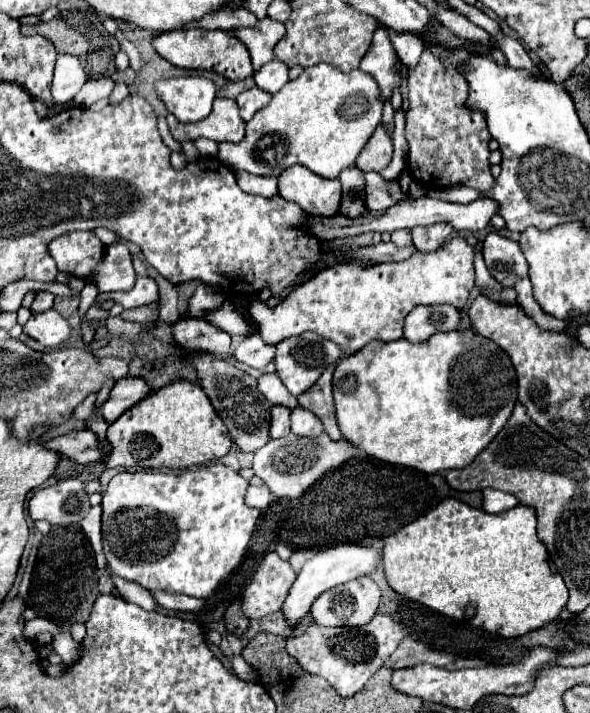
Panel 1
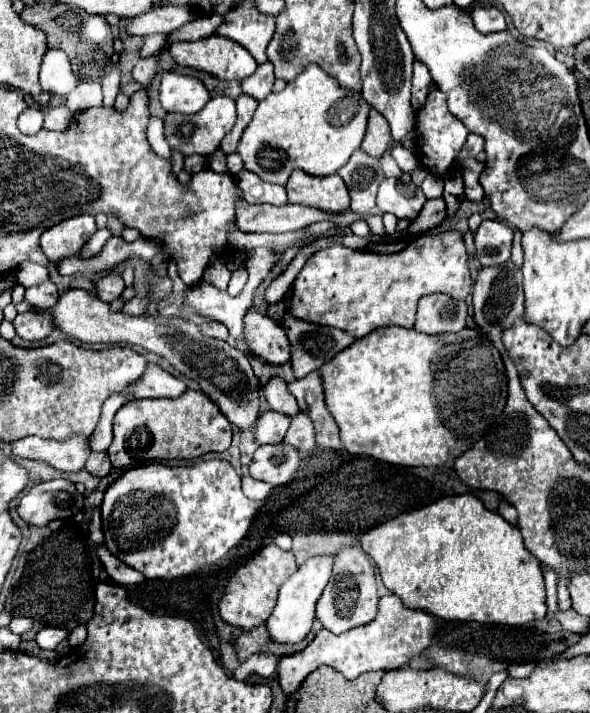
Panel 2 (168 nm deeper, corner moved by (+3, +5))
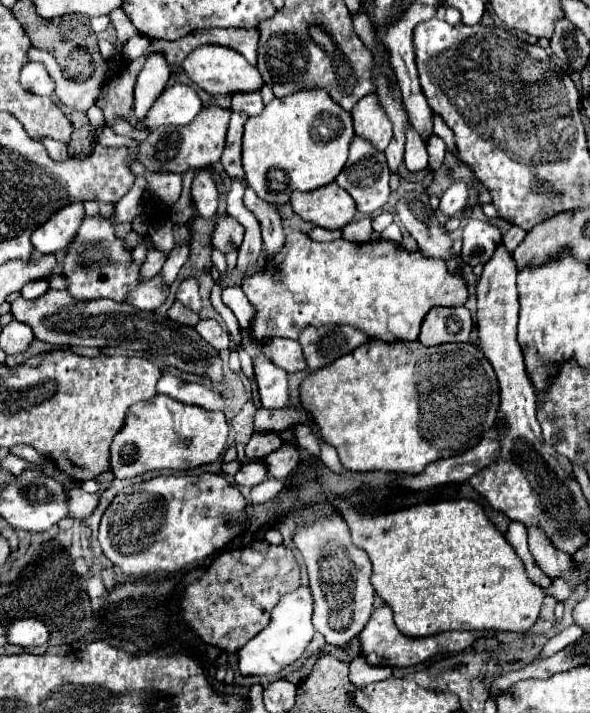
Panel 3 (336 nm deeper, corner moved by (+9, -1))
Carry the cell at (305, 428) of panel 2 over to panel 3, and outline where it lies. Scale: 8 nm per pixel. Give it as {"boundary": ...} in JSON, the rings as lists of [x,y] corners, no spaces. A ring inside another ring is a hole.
{"boundary":[[[283,443],[277,451],[273,451],[271,455],[267,455],[263,459],[263,463],[267,467],[269,477],[273,477],[273,479],[287,479],[289,473],[299,463],[299,451],[291,443]]]}

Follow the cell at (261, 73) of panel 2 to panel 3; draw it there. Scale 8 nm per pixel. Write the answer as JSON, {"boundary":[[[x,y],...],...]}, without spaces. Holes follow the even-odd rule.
{"boundary":[[[235,93],[231,99],[231,111],[243,111],[249,117],[259,115],[263,109],[263,101],[259,93]]]}

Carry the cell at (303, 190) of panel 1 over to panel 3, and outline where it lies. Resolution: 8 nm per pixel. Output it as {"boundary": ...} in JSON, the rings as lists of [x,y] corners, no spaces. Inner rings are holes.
{"boundary":[[[337,183],[307,193],[295,191],[291,195],[291,207],[301,219],[329,231],[341,231],[357,215],[351,195]]]}

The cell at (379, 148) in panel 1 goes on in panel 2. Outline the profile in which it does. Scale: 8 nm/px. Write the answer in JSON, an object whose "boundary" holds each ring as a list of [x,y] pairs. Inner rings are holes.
{"boundary":[[[371,109],[369,125],[367,125],[367,133],[361,143],[361,149],[371,157],[381,157],[387,149],[389,137],[391,137],[391,133],[389,133],[389,125],[387,125],[385,117],[379,111]]]}

